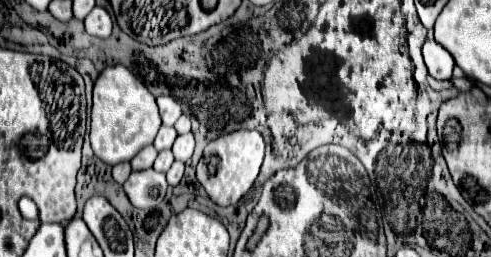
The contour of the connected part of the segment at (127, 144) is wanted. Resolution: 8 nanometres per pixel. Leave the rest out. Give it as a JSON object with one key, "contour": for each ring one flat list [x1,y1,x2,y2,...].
{"contour":[[111,65,101,71,93,85,93,109,91,109,91,147,93,153,107,165,131,161,143,147,151,145,161,127,155,97,143,85,143,81,131,73,125,65]]}

